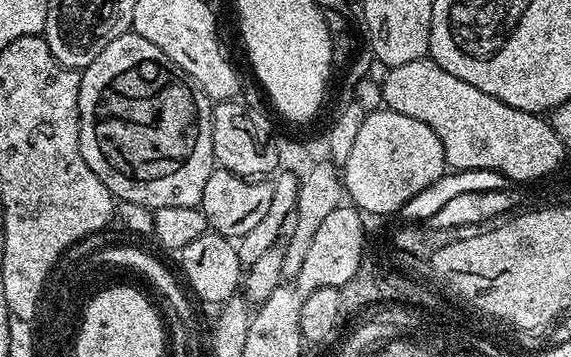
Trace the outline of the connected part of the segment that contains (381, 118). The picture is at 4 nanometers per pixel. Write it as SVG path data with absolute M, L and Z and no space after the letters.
M388 108L380 109L366 113L363 128L351 144L351 156L343 167L344 193L366 215L396 215L405 202L435 184L446 173L447 165L443 144L427 124Z

